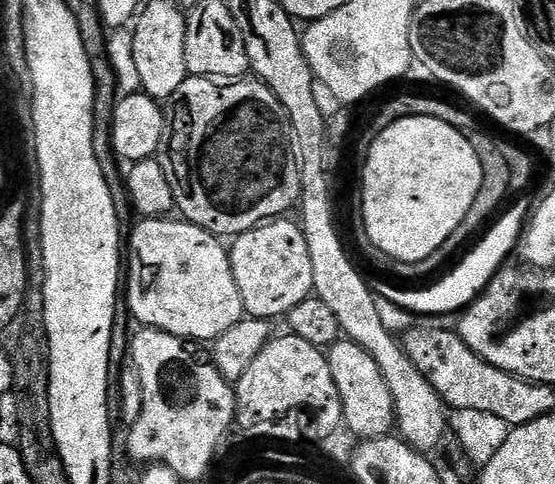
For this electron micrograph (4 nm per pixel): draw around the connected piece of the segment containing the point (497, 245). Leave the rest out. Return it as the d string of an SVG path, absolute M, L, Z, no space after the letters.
M517 202L509 211L507 210L484 231L484 234L486 233L485 239L483 239L483 234L480 241L476 243L478 246L469 255L466 253L448 271L450 274L442 282L437 282L434 286L427 287L426 290L393 290L389 294L390 300L395 305L402 306L405 310L414 310L417 314L449 314L452 310L457 310L456 312L464 311L465 307L472 304L477 299L478 294L489 285L490 280L497 275L498 270L506 265L505 257L512 250L514 253L518 249L523 227L531 214L531 206L528 206L525 202Z

